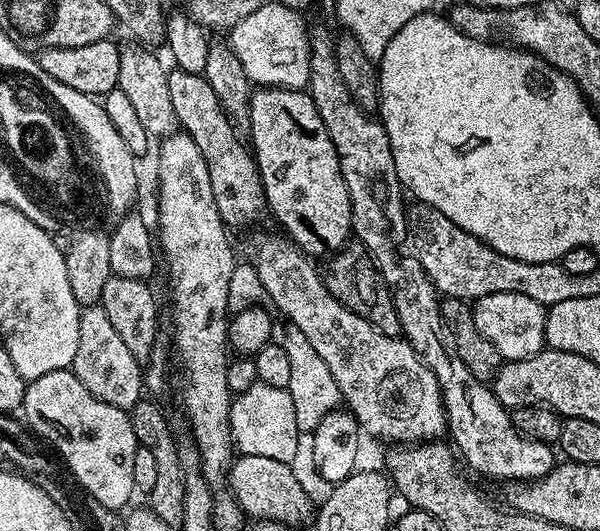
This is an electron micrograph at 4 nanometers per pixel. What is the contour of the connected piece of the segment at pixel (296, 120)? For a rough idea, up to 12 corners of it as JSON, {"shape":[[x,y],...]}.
{"shape":[[253,89],[267,209],[313,260],[353,237],[311,94]]}

